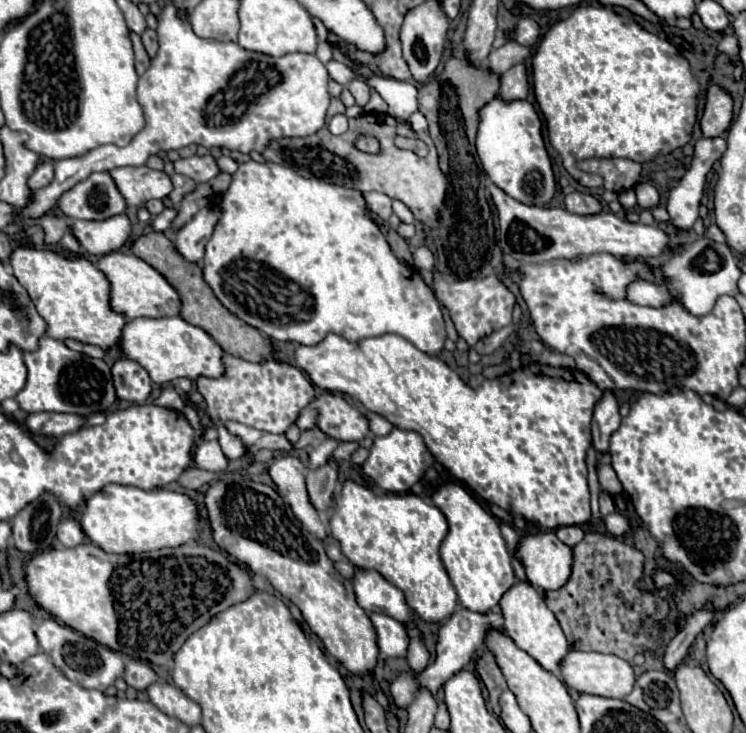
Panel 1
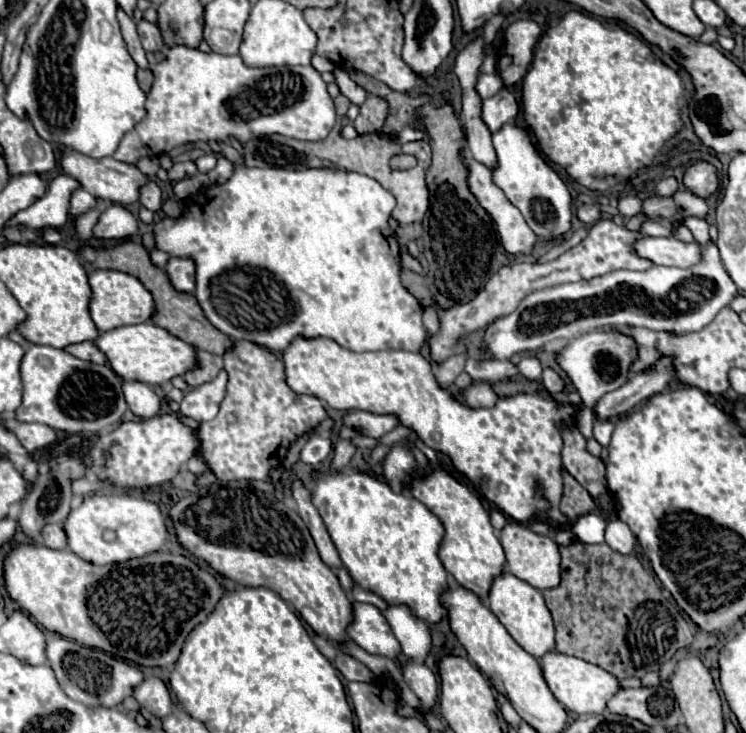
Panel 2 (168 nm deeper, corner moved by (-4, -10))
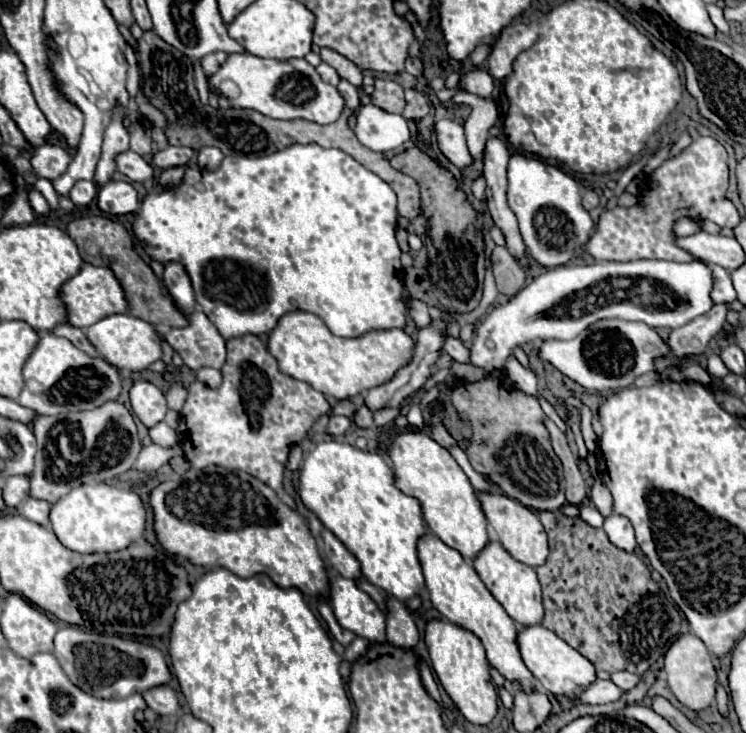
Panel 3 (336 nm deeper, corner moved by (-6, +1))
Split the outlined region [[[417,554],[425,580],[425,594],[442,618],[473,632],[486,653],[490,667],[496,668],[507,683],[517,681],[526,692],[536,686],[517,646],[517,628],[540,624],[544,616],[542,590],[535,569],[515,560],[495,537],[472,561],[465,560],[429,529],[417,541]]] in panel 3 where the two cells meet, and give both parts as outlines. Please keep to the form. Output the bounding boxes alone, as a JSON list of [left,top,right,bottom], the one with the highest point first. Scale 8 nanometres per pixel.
[[417,529,536,692],[471,537,544,627]]

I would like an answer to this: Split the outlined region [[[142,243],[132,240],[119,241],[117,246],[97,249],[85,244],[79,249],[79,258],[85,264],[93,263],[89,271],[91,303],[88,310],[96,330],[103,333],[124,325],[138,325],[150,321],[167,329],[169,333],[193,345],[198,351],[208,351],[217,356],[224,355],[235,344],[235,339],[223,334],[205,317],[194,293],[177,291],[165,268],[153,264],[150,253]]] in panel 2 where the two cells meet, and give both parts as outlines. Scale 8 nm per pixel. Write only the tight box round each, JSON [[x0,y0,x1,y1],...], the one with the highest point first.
[[79,240,235,356],[88,269,156,333]]

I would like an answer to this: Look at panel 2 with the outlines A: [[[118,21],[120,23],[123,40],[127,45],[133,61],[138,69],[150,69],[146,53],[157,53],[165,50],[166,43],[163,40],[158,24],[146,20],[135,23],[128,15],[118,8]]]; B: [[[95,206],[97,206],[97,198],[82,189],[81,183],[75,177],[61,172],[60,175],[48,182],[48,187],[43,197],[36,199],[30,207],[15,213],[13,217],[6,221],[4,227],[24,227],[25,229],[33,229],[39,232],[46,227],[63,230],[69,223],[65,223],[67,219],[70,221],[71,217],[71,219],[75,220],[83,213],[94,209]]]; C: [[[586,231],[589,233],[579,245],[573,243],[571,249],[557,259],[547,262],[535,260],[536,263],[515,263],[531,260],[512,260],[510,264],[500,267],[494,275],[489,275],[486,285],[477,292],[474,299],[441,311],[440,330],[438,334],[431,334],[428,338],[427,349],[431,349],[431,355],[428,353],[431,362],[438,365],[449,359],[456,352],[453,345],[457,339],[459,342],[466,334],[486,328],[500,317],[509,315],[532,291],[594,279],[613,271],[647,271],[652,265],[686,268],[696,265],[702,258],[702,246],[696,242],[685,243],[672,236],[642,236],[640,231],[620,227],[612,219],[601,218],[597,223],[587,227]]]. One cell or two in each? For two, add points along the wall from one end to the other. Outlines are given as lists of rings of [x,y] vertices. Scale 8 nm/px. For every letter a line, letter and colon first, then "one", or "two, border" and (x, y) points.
A: two, border (136, 23), (135, 26), (142, 48), (146, 52)
B: two, border (81, 189), (77, 188), (70, 196), (68, 209), (70, 216)
C: two, border (641, 236), (632, 243), (632, 251), (636, 256), (647, 258), (653, 264)

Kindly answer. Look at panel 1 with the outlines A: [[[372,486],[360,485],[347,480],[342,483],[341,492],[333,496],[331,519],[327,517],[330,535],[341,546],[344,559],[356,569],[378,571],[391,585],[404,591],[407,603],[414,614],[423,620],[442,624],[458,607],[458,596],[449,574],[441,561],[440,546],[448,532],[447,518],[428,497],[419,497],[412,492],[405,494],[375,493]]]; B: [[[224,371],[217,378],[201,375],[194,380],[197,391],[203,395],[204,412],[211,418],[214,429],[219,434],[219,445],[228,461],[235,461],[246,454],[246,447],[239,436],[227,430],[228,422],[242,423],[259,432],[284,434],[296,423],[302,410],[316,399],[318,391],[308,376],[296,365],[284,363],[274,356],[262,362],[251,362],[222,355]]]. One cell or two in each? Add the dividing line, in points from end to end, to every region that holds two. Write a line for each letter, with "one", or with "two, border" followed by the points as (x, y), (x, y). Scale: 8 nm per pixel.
A: one
B: one

